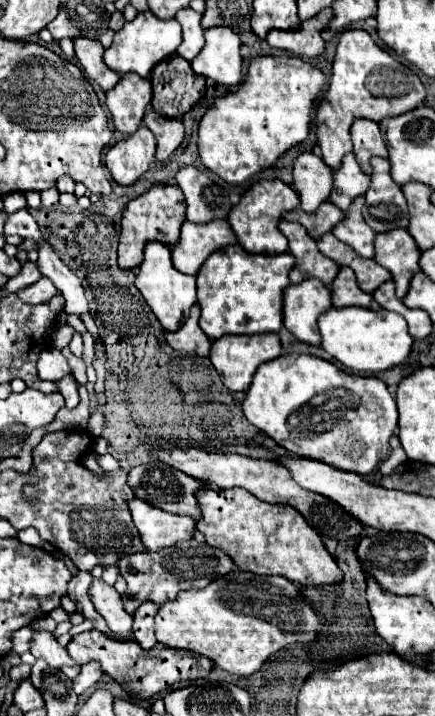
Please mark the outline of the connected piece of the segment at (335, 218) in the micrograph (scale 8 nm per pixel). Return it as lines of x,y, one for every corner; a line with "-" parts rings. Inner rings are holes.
324,201
314,213
306,213
302,211
300,207
292,209
292,211
286,211
282,215
282,219
288,219
288,221
298,221
306,227
308,235
312,235
312,239
320,239
324,233
332,231
332,227
344,219
344,211
338,209
336,205
332,205
330,201

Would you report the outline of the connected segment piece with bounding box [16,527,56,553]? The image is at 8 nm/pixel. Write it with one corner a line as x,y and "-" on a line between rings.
24,529
24,531
18,531
18,535
16,535
22,543
26,543
26,545
32,545
32,547
40,547
40,549
46,549
46,551
56,551
52,545
48,545
48,543
44,543
42,539
40,539
40,535
36,535
36,529

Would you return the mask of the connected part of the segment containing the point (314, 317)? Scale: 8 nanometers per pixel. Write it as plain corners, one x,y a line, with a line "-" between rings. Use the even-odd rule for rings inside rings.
304,279
284,289
284,327
308,345
320,345
318,317
332,307
330,289
320,279

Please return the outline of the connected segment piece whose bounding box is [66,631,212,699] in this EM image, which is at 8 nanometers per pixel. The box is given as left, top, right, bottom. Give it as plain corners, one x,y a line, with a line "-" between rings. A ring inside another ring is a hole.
86,631
72,637
66,649
68,649
68,655
78,665
84,665
88,661
100,661
102,671
108,677
112,677
116,683
120,683
132,699
150,699
160,691
170,689
178,681
202,679
212,671
212,661
200,655
192,655
188,651
176,651
176,649
164,647
162,643
158,643
152,651
144,651
136,641
114,641
108,635
98,631

